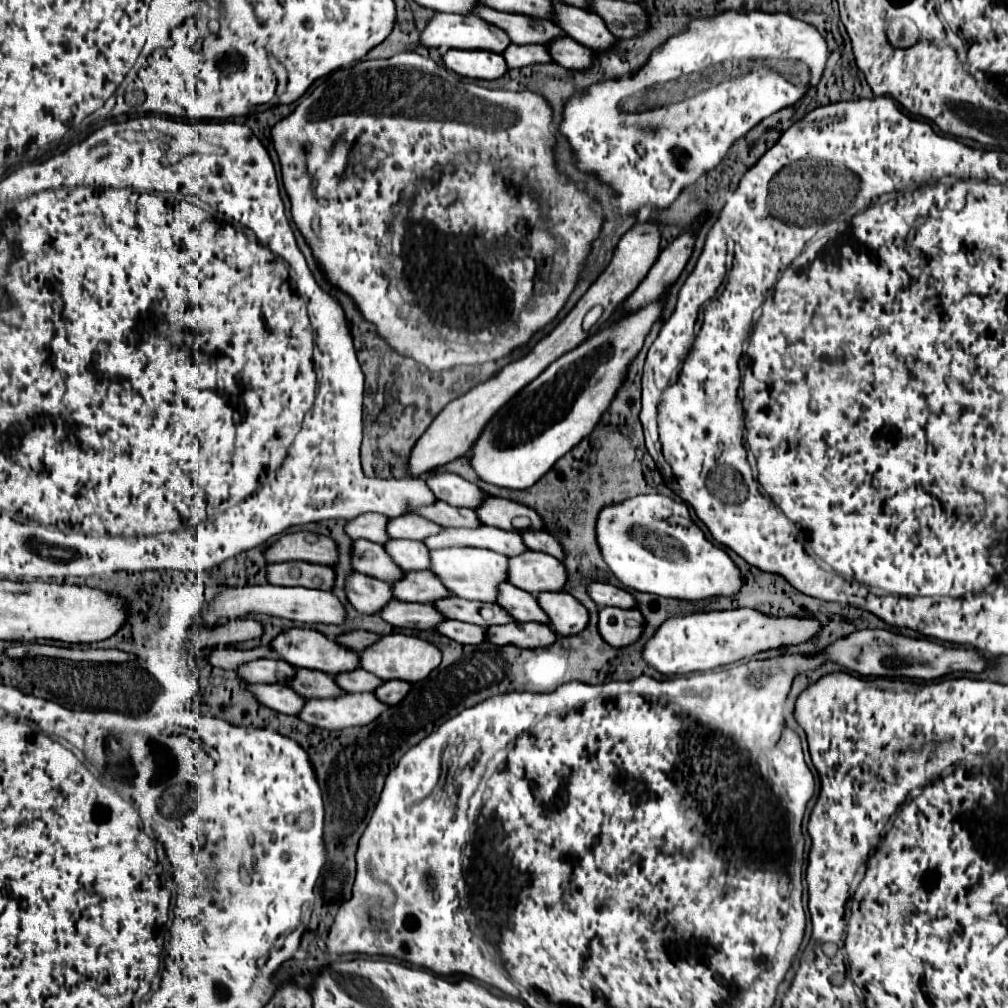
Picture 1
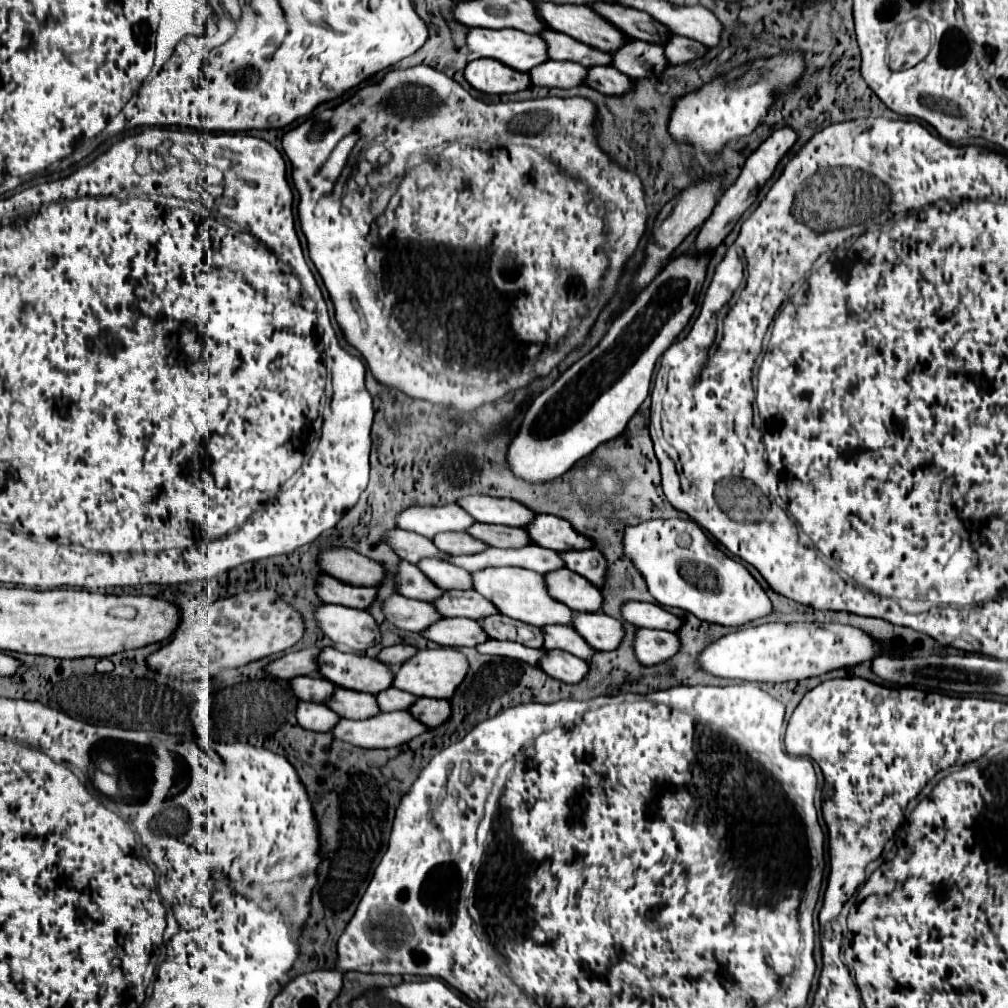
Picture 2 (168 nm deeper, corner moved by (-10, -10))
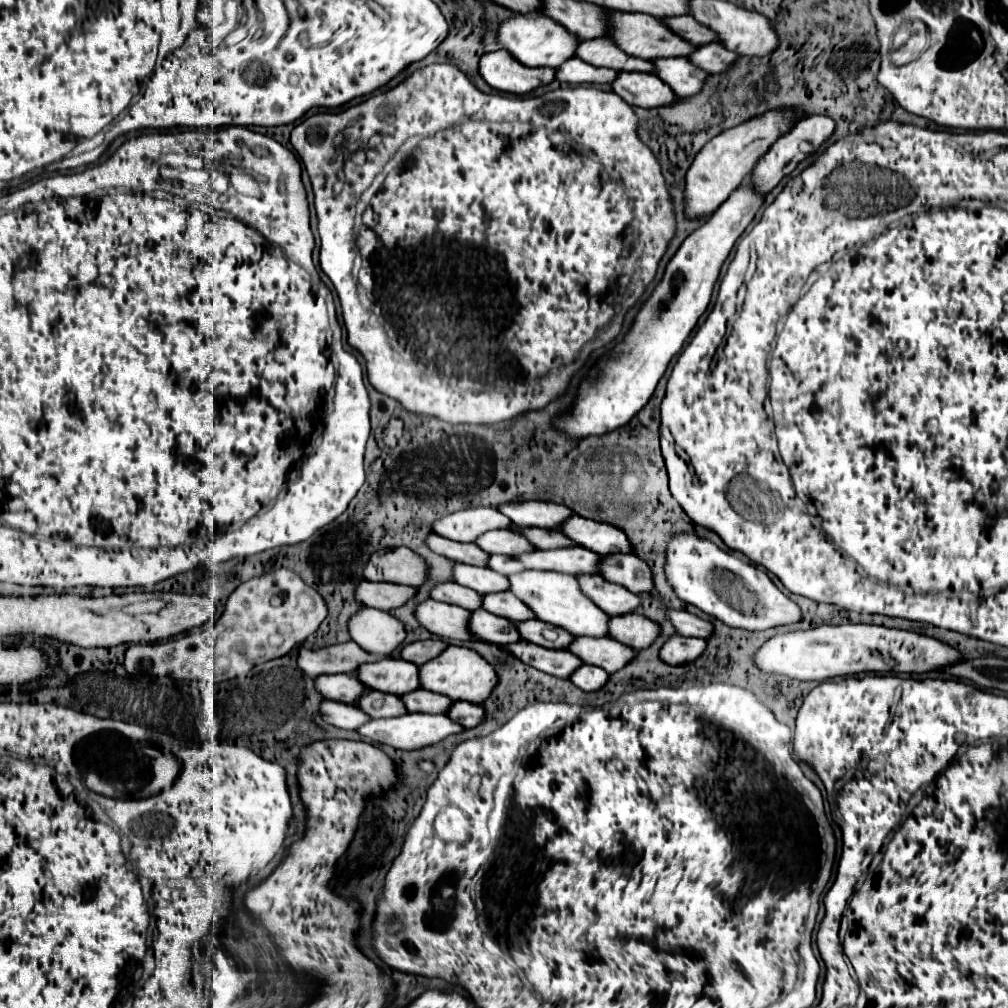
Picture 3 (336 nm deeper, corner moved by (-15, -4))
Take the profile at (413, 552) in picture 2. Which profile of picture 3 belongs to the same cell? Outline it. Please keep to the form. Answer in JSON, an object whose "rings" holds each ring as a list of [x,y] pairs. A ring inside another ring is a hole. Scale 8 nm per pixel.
{"rings":[[[430,533],[426,537],[426,545],[428,549],[432,549],[436,555],[448,557],[452,561],[458,563],[468,563],[468,565],[486,565],[488,555],[474,543],[458,543],[458,541],[450,541],[446,537],[440,537],[436,533]]]}

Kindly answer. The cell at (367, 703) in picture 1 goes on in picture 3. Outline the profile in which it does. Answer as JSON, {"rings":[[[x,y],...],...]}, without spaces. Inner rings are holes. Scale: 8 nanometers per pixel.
{"rings":[[[406,713],[392,719],[372,719],[358,733],[374,743],[390,745],[394,749],[420,749],[432,745],[446,735],[460,733],[464,727],[444,715]]]}

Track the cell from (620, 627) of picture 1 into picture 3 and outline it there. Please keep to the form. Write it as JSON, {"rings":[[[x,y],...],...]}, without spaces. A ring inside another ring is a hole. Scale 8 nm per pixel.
{"rings":[[[674,633],[662,645],[660,659],[664,659],[664,663],[668,663],[668,665],[684,665],[684,663],[694,661],[704,651],[704,647],[706,647],[704,639],[684,637],[684,635]]]}

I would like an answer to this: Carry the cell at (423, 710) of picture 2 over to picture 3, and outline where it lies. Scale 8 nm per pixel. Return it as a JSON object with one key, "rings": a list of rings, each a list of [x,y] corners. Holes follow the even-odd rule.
{"rings":[[[454,701],[446,713],[452,721],[460,723],[462,727],[470,729],[476,727],[482,719],[484,719],[484,709],[482,705],[476,703],[468,703],[468,701]]]}

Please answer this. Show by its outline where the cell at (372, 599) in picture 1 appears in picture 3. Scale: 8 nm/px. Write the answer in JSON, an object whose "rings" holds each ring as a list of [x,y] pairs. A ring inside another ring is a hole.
{"rings":[[[426,599],[414,607],[414,617],[422,627],[426,627],[430,633],[438,637],[448,637],[458,641],[474,639],[468,633],[468,625],[466,625],[470,611],[466,611],[464,607]]]}

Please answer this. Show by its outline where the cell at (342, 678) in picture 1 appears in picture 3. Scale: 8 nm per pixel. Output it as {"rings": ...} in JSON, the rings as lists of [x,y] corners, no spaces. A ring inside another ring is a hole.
{"rings":[[[426,689],[410,691],[408,695],[402,695],[400,699],[404,701],[404,705],[410,713],[412,711],[418,711],[418,713],[446,713],[450,703],[452,703],[446,695],[438,695],[438,693],[426,691]]]}

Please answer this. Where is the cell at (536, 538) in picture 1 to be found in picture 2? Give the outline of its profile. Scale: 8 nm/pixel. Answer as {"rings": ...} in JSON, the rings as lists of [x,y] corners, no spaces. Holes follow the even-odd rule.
{"rings":[[[579,549],[579,551],[565,551],[561,553],[567,569],[583,575],[595,587],[603,589],[605,575],[607,575],[607,559],[599,549]]]}

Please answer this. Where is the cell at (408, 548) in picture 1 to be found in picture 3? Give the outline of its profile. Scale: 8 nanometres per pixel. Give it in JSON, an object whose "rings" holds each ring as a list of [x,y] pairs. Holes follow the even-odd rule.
{"rings":[[[454,563],[452,567],[452,579],[458,585],[470,587],[478,593],[496,593],[496,591],[506,591],[508,589],[508,579],[488,567],[474,567],[474,565],[460,565]]]}

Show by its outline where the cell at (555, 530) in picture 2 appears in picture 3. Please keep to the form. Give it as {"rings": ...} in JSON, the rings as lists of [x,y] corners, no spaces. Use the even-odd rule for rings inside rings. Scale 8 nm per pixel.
{"rings":[[[570,515],[560,527],[558,527],[568,539],[572,539],[576,545],[586,547],[598,555],[608,553],[630,553],[630,543],[624,535],[624,531],[608,525],[584,519],[580,515]]]}

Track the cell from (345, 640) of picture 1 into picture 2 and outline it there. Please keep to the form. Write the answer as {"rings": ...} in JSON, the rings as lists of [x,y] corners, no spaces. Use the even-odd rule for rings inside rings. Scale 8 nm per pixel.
{"rings":[[[393,645],[393,647],[385,647],[379,653],[379,661],[391,665],[391,667],[399,667],[405,661],[409,661],[413,655],[417,653],[417,647],[411,645]]]}

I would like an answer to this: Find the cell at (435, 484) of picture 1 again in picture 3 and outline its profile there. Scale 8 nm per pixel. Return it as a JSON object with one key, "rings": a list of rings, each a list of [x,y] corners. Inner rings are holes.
{"rings":[[[512,501],[496,507],[518,527],[546,527],[558,529],[564,519],[572,515],[566,505],[546,503],[546,501]]]}

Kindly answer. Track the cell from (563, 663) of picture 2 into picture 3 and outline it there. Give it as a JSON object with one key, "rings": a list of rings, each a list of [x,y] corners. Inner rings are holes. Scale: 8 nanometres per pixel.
{"rings":[[[584,663],[570,675],[570,681],[582,691],[598,691],[608,681],[608,673],[600,667],[592,667]]]}

